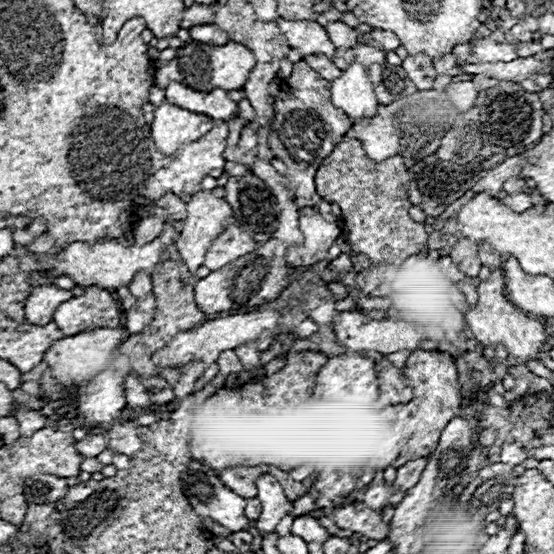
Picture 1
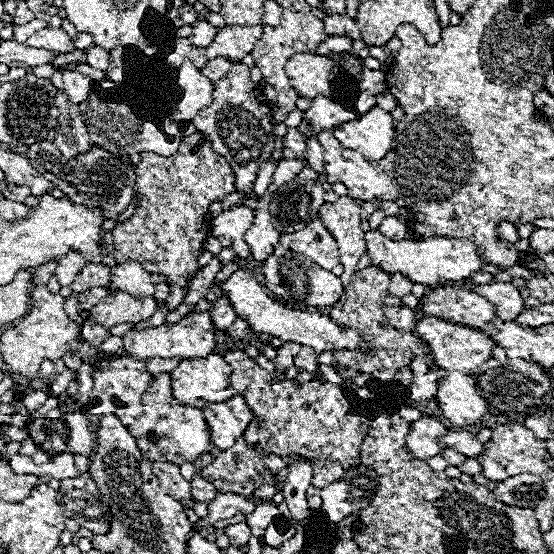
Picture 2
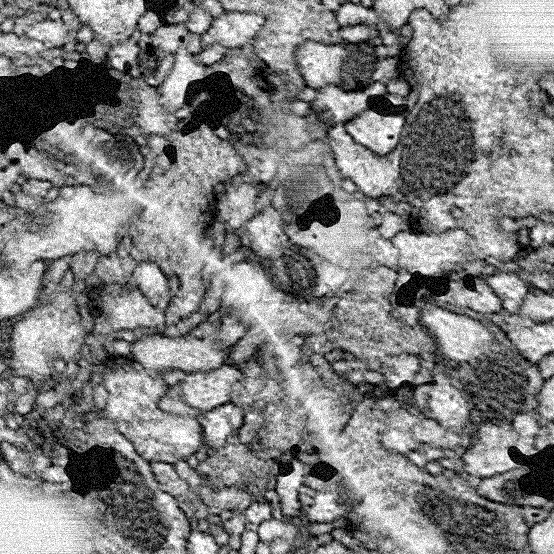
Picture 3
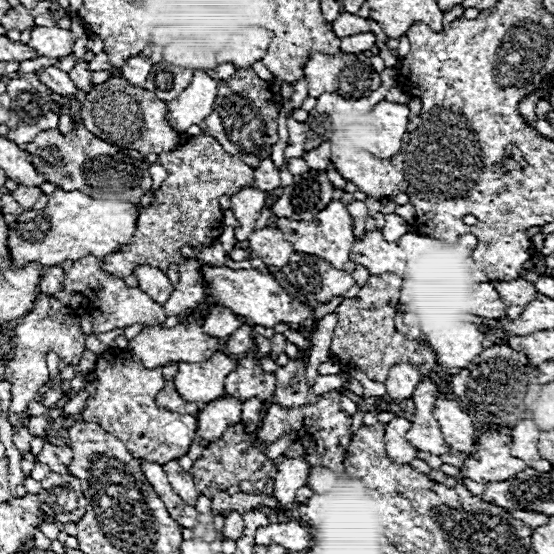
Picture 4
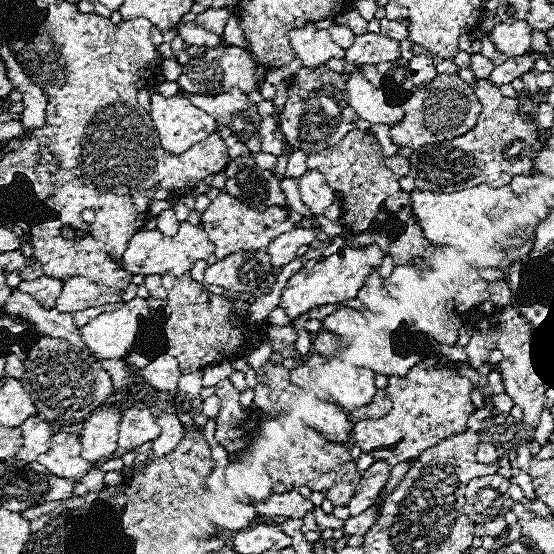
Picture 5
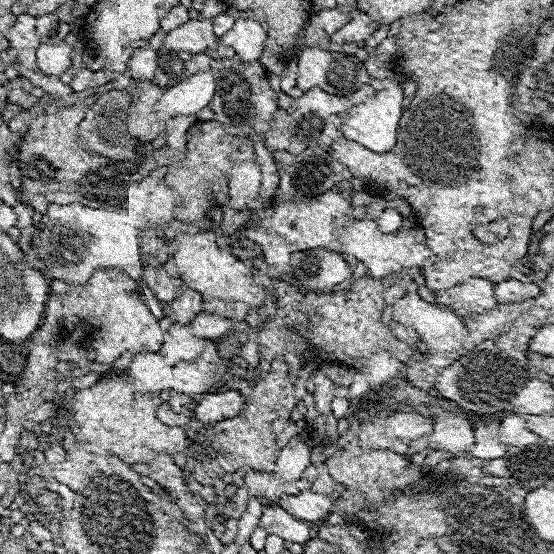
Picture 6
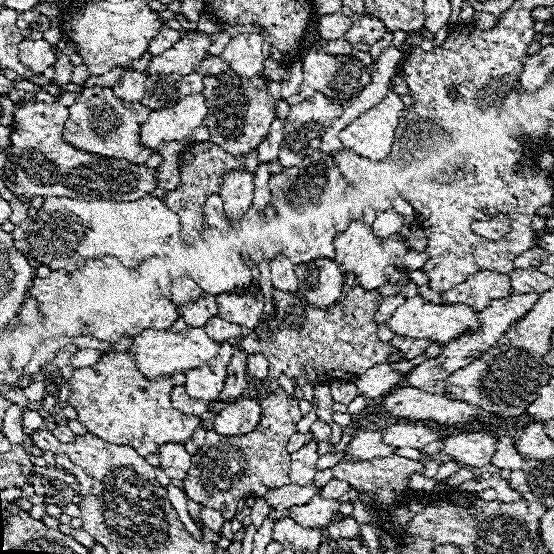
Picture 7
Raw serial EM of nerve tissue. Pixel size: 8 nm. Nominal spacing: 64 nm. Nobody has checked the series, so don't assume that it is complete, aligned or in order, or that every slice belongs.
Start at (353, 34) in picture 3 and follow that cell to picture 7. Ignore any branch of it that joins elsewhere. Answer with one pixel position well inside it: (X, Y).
(369, 31)

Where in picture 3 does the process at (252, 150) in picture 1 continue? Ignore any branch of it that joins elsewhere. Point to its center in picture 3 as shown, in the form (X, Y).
(298, 137)

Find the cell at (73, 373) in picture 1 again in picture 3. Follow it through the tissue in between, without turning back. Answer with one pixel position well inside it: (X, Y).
(460, 337)

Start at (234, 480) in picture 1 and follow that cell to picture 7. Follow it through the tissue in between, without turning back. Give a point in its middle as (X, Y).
(334, 490)

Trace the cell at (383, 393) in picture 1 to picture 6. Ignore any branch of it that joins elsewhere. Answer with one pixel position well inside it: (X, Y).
(165, 415)

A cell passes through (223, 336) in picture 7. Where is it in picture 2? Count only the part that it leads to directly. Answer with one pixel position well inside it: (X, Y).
(222, 313)

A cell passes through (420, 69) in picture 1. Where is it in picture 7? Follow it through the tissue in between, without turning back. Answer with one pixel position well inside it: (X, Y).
(132, 89)

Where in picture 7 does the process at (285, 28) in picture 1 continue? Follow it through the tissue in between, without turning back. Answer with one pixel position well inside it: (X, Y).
(244, 54)

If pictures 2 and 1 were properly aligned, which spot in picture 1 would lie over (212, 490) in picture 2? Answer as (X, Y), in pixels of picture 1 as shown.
(363, 499)

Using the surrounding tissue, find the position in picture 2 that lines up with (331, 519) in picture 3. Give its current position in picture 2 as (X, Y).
(341, 518)

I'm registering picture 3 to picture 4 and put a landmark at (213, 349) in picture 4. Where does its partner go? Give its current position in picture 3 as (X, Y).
(214, 361)

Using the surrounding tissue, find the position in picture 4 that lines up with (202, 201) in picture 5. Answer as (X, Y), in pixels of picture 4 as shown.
(357, 207)

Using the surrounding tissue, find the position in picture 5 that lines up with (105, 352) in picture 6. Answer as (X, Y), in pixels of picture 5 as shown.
(450, 338)

